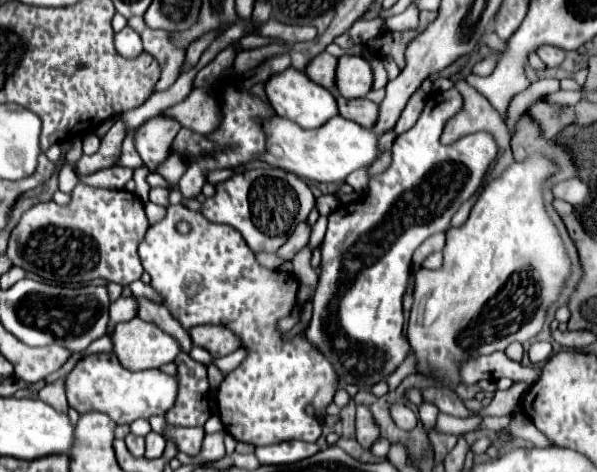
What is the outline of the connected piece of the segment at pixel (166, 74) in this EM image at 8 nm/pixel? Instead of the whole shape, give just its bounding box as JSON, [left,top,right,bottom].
[129,17,185,91]

